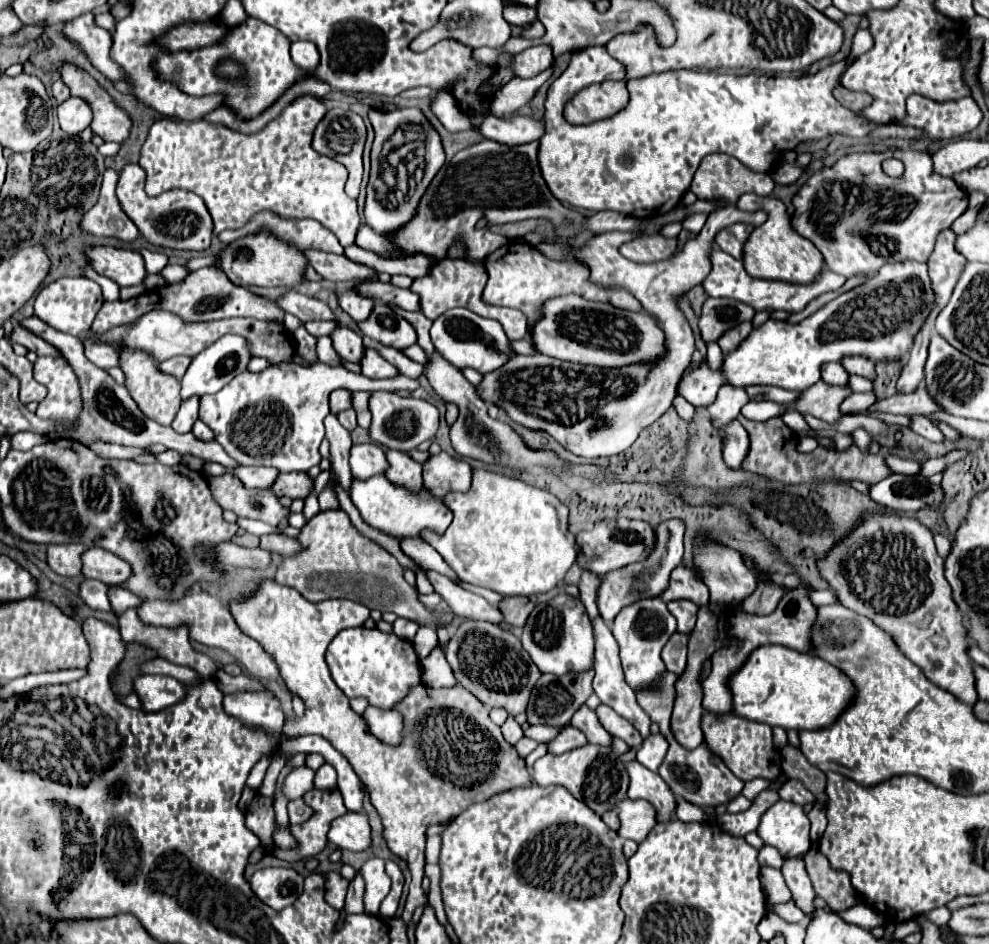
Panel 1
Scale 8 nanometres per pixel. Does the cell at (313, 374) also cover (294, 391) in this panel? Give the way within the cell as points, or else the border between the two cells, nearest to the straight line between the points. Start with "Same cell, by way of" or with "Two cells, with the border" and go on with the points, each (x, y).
Same cell, by way of (300, 382)

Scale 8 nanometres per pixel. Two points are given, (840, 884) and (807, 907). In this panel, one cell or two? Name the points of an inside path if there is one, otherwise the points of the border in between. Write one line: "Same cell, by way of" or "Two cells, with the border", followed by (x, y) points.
Two cells, with the border (803, 856), (804, 863), (806, 864), (806, 869), (808, 870), (812, 882), (812, 887), (814, 888), (814, 891), (816, 892), (817, 896)

